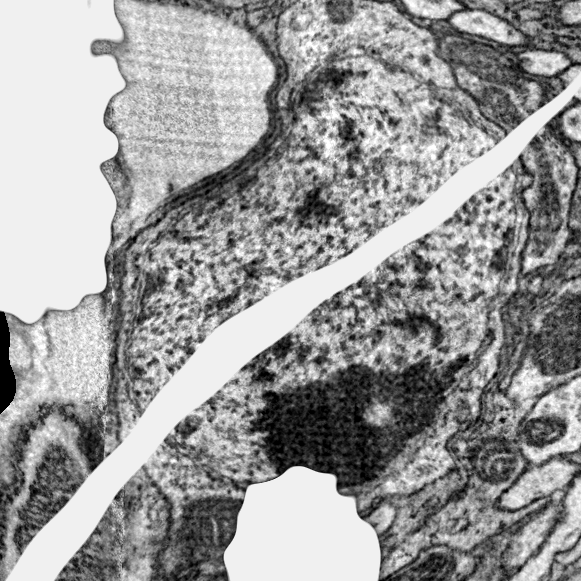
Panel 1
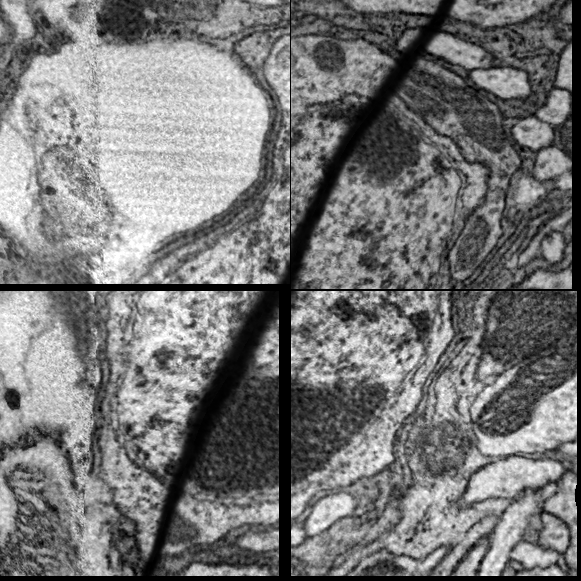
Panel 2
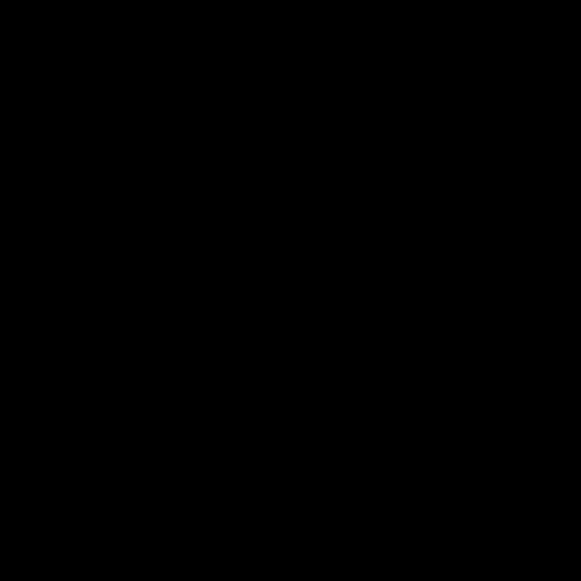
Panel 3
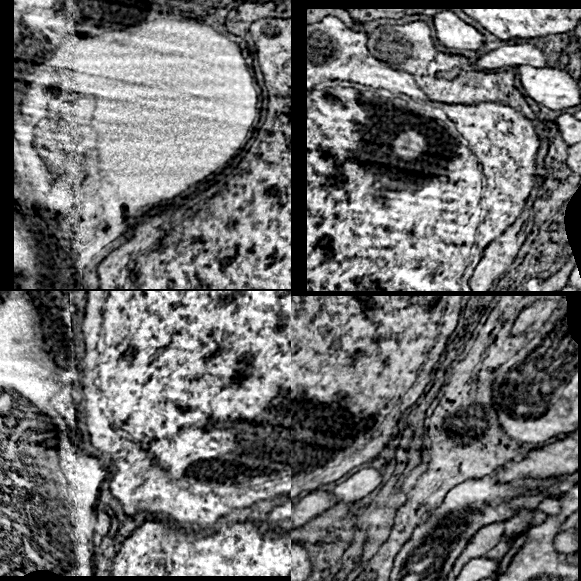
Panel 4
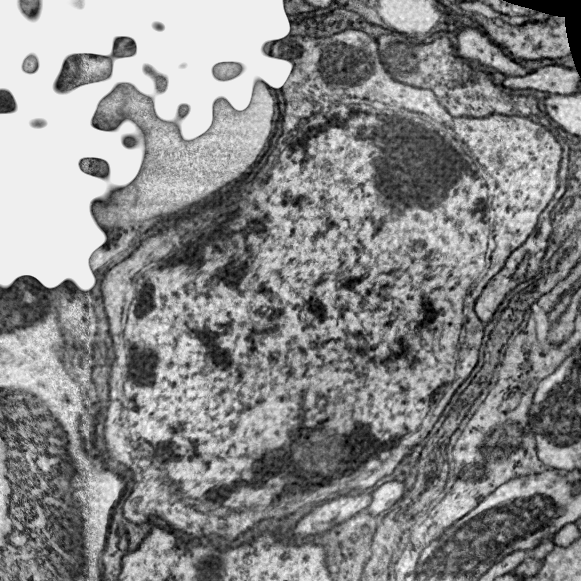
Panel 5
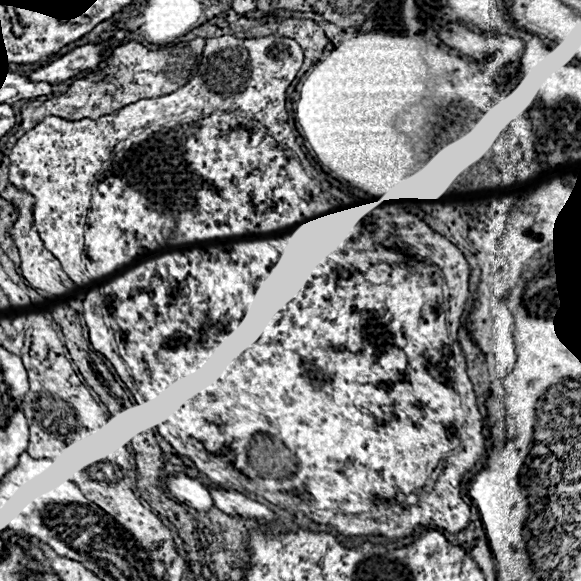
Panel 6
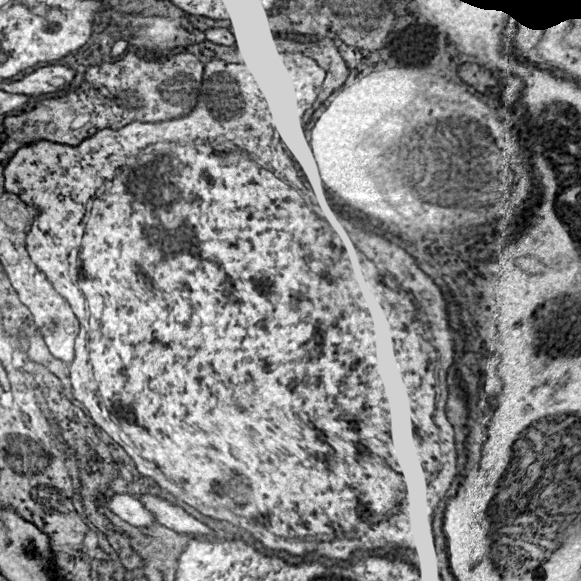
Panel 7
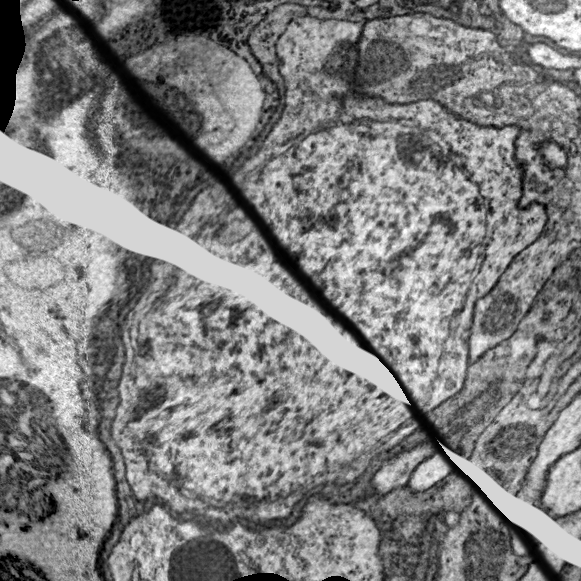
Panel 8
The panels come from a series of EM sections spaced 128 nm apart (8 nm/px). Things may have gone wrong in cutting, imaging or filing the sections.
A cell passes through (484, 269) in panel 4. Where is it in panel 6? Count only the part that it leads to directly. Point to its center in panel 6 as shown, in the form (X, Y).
(39, 268)

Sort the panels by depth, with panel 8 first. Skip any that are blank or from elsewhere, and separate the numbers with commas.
8, 7, 6, 5, 4, 2, 1

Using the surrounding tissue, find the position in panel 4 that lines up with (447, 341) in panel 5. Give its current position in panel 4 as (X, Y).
(425, 321)

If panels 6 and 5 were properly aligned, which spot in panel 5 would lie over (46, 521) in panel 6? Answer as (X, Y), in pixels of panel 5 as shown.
(537, 520)

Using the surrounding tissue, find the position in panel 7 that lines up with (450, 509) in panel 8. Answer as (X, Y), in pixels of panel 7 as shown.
(92, 535)

